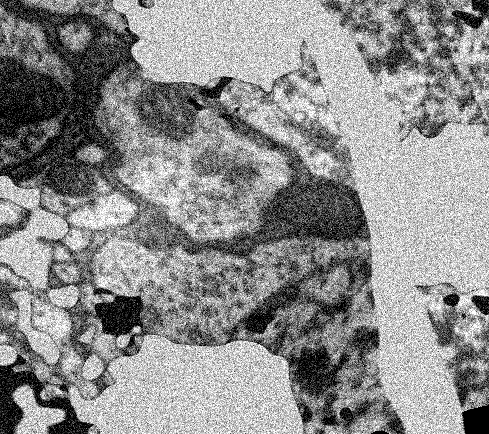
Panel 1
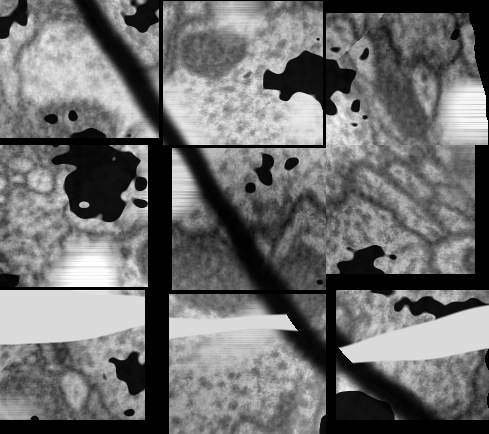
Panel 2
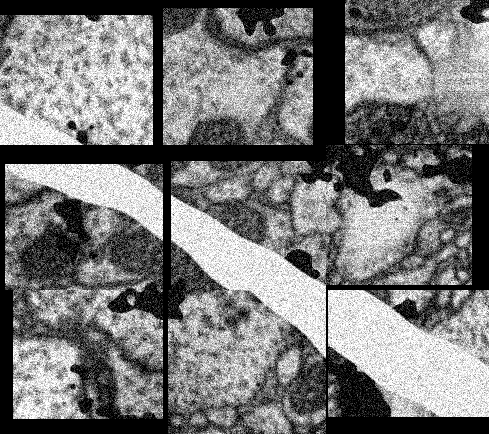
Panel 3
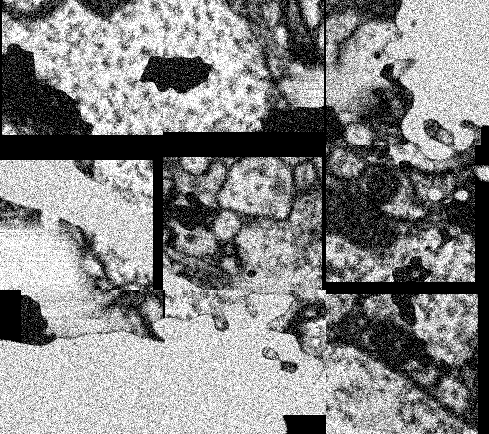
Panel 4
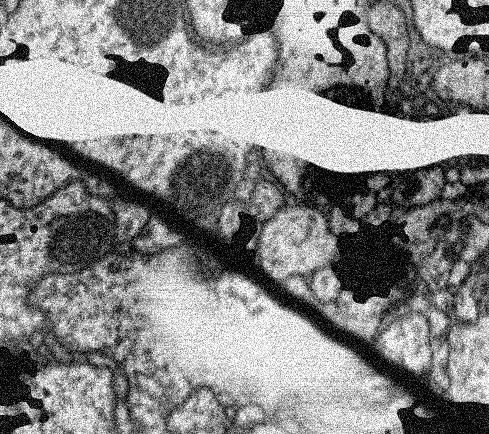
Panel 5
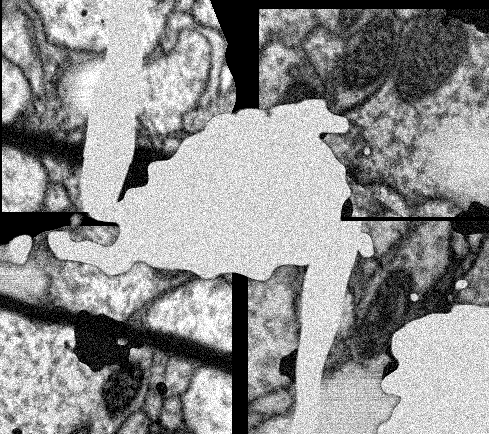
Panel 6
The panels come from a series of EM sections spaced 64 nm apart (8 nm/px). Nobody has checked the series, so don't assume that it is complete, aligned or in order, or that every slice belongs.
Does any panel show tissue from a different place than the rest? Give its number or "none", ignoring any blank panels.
1

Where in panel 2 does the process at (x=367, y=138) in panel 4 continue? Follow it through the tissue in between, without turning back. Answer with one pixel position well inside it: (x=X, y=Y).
(x=39, y=180)

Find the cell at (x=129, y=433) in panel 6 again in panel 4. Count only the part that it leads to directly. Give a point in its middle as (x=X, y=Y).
(x=343, y=162)

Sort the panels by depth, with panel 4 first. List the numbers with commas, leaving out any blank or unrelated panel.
4, 5, 2, 3, 6

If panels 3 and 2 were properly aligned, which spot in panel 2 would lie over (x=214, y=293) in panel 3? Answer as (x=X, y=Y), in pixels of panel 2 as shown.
(x=180, y=307)

